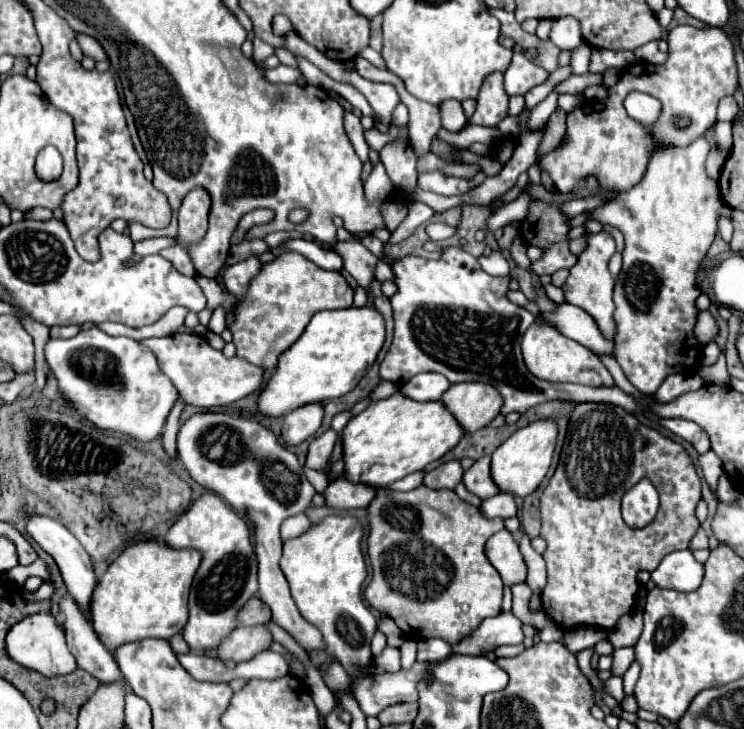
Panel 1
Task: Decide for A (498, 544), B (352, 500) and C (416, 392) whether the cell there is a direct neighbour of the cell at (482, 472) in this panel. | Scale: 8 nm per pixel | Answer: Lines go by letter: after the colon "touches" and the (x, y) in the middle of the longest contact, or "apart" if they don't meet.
A: apart
B: apart
C: apart

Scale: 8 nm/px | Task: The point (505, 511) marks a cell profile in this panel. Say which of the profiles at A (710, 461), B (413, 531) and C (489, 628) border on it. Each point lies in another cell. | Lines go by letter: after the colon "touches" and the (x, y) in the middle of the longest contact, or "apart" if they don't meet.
A: apart
B: touches (488, 517)
C: apart

